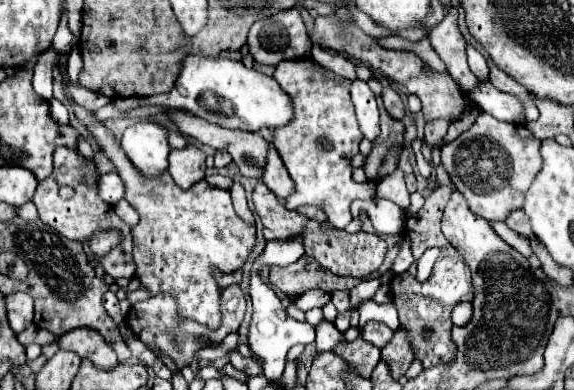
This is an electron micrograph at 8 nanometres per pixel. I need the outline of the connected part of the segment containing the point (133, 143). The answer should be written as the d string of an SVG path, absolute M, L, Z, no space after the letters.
M155 120L131 124L121 136L121 148L141 176L157 178L169 168L167 128Z

